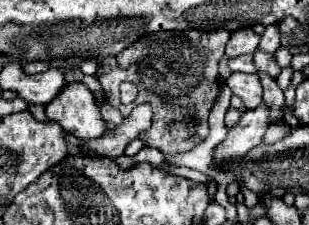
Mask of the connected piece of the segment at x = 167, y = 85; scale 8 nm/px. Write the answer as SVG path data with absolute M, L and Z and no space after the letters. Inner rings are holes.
M185 29L185 31L157 31L143 35L133 45L129 45L125 51L121 51L115 57L101 57L97 61L97 79L103 87L107 103L117 107L123 117L127 117L137 103L147 103L153 109L153 123L149 131L143 131L139 137L147 147L159 149L163 155L175 155L185 153L193 149L197 143L201 143L209 135L209 113L215 105L215 99L219 95L219 73L217 65L221 57L225 55L225 43L229 41L229 31L217 29L217 31L199 31L199 29ZM123 81L131 81L137 85L139 95L131 105L123 105L119 101L119 85Z

